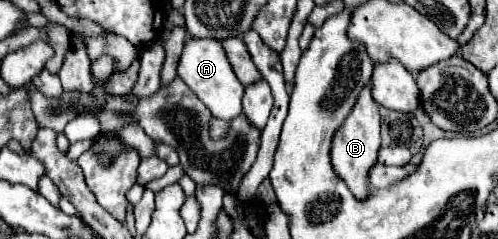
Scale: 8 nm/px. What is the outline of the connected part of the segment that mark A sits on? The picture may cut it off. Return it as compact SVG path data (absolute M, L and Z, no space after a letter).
M192 38L182 52L180 64L178 64L178 76L196 92L196 96L214 112L216 118L222 118L230 122L242 112L242 94L244 86L236 80L236 74L232 72L232 66L228 64L228 58L224 56L224 48L212 38Z

